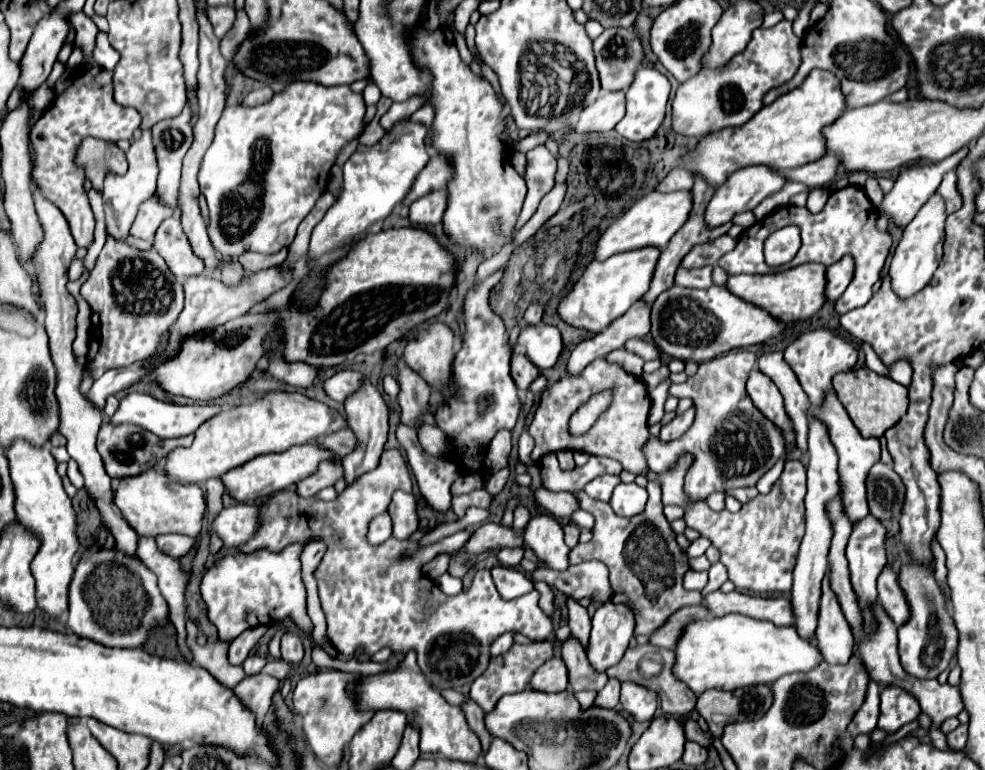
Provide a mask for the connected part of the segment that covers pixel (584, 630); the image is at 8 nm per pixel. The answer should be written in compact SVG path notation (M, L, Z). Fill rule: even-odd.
M568 597L566 605L568 605L568 617L570 617L570 621L568 621L570 631L572 631L572 635L578 637L580 643L586 647L586 645L588 645L588 635L590 635L590 615L588 615L588 611L586 611L576 599L572 599L572 597Z

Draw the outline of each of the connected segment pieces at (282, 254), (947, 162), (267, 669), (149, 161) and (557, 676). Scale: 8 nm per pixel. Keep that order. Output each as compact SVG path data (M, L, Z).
M288 247L280 250L278 253L272 255L260 255L260 253L242 253L238 257L240 265L246 269L246 271L262 271L266 267L276 267L280 265L282 261L286 259L288 255Z
M968 147L946 157L944 161L926 163L926 165L918 165L902 171L892 191L884 195L884 201L880 203L880 211L892 215L898 225L906 227L906 223L914 219L914 215L920 211L926 199L934 195L934 191L942 181L942 175L956 169L956 165L966 153L968 153Z
M272 659L270 663L264 665L264 671L260 671L260 673L268 673L268 675L272 675L272 677L282 681L290 673L290 665L286 661L282 661L282 659L278 659L278 661Z
M144 131L140 139L132 141L130 149L126 151L128 159L128 171L124 175L108 173L104 177L104 187L102 187L102 197L104 197L104 217L106 217L106 233L112 235L114 239L126 239L130 225L136 219L138 207L154 195L156 191L156 177L158 177L158 163L154 155L154 147L150 141L150 133Z
M558 651L534 673L530 687L534 687L536 691L550 691L550 693L568 689L568 667Z

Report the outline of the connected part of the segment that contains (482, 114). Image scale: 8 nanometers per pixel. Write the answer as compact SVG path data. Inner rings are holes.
M440 27L434 33L422 29L422 31L414 31L412 35L412 53L418 65L428 67L434 75L432 81L432 99L430 103L434 103L436 107L436 117L432 123L432 131L434 131L434 139L432 145L436 151L446 153L452 157L452 167L454 167L454 177L448 183L448 209L444 213L444 231L446 235L458 243L460 247L478 247L478 249L500 249L510 237L512 237L512 229L516 223L516 217L522 209L524 197L526 197L526 185L524 179L514 171L514 167L510 165L510 151L504 147L504 143L500 141L500 135L506 131L504 127L504 115L502 115L502 105L496 99L496 93L492 89L492 85L486 79L478 79L460 59L456 43L454 43L454 35L452 31L448 31L448 27ZM500 219L502 221L502 237L492 233L492 221Z

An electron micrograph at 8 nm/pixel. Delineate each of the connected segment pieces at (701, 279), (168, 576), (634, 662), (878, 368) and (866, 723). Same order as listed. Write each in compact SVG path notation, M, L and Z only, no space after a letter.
M680 267L676 271L676 285L692 287L692 289L708 289L708 287L714 285L712 267L700 267L700 269L684 269L684 267Z
M140 537L138 541L140 561L158 577L158 587L170 607L170 619L176 629L184 629L186 623L186 603L184 603L184 587L186 573L180 571L180 563L158 551L152 537Z
M638 645L638 647L634 647L634 649L626 649L624 659L622 659L616 667L610 667L606 673L608 673L608 677L618 677L620 681L634 681L634 683L638 683L638 685L644 685L644 687L656 691L656 693L660 695L664 715L682 721L686 739L692 739L692 741L696 741L696 743L708 747L708 745L712 743L710 733L708 733L708 735L702 733L700 725L698 725L696 721L692 723L692 721L688 719L690 711L694 709L696 695L692 695L692 691L688 691L688 687L684 687L684 683L680 683L680 679L676 679L676 675L672 675L672 663L676 663L674 651L662 649L662 647L652 647L652 645Z
M864 343L864 345L862 345L862 349L864 349L864 353L866 353L866 367L868 367L868 369L872 369L872 371L876 371L876 373L880 373L880 375L890 377L890 373L888 373L888 369L886 369L886 365L878 359L878 355L874 353L874 349L872 349L868 343Z
M870 679L866 699L864 699L860 711L856 713L856 717L852 719L852 723L848 725L850 735L856 737L858 733L874 731L876 723L878 723L878 715L880 715L880 687L878 687L878 683L872 683L872 679Z

